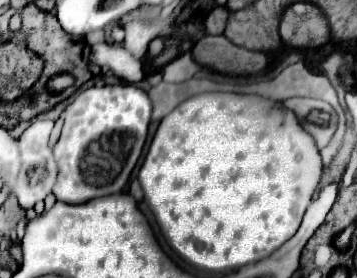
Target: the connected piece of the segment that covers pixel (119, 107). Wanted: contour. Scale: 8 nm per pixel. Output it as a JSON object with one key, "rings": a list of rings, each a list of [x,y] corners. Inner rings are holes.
{"rings":[[[133,84],[91,86],[79,92],[65,108],[61,138],[55,144],[55,160],[59,164],[59,178],[53,188],[55,198],[65,204],[83,204],[121,192],[141,156],[149,118],[151,100]]]}

